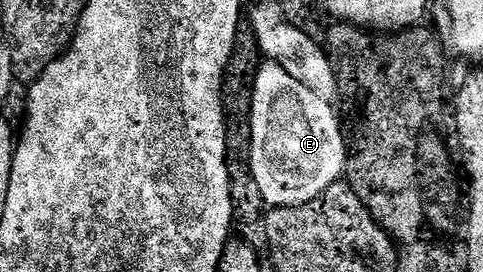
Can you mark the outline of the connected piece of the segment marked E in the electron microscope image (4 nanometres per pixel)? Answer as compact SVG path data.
M269 60L263 63L254 74L254 99L249 121L252 126L250 170L267 207L299 206L319 198L332 183L347 173L348 138L342 135L342 126L323 95L312 92L304 83L296 80L287 67Z

